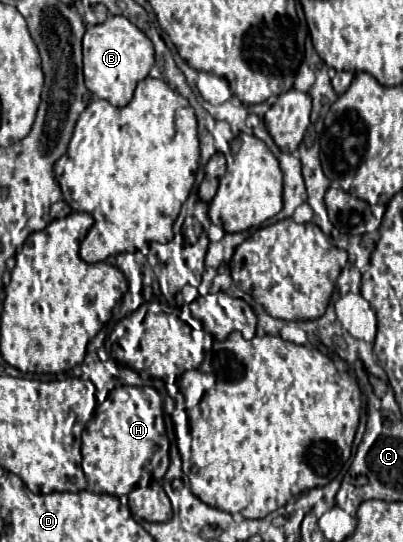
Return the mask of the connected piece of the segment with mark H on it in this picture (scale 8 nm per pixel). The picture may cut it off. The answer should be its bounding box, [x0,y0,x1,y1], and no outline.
[82,386,169,497]

